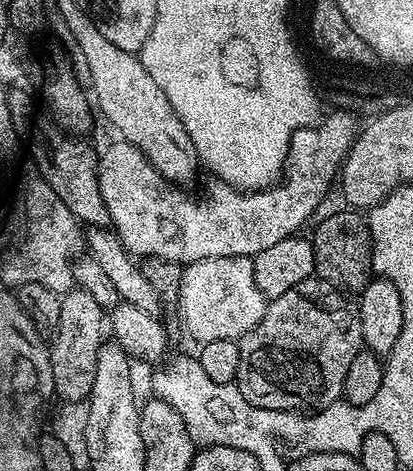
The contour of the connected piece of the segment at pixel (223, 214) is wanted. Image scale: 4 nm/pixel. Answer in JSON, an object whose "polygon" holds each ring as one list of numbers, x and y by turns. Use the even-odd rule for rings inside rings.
{"polygon":[[343,109,326,117,327,114,314,125,306,125,293,135,281,183,276,183,269,189,236,191,232,185,215,179,207,189,207,197,200,201,191,201,187,191,163,178,157,167,149,163,149,159,138,147,128,141,116,139,104,153,98,154,101,199,105,199,105,207,111,216,110,228,114,229,127,252,135,259,160,257,185,266,193,261,214,257,255,258,261,251,273,247,273,243,281,243,281,239,296,236,302,230,299,228,318,211,319,204,326,199,327,192,331,189,331,180,334,177,336,180,361,125,360,122,355,122,353,114,346,113]]}

